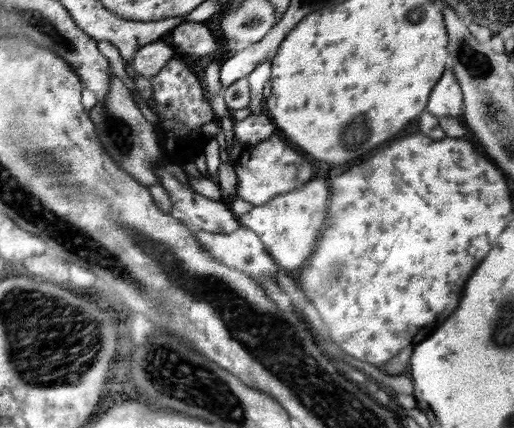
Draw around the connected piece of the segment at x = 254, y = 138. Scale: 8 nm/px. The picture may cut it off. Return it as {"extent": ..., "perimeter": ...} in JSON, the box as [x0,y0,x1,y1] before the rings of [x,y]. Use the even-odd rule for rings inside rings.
{"extent":[233,111,277,148],"perimeter":[[[265,111],[261,114],[251,113],[240,121],[234,120],[233,128],[235,142],[238,142],[242,148],[247,145],[259,144],[277,131],[276,126]]]}

